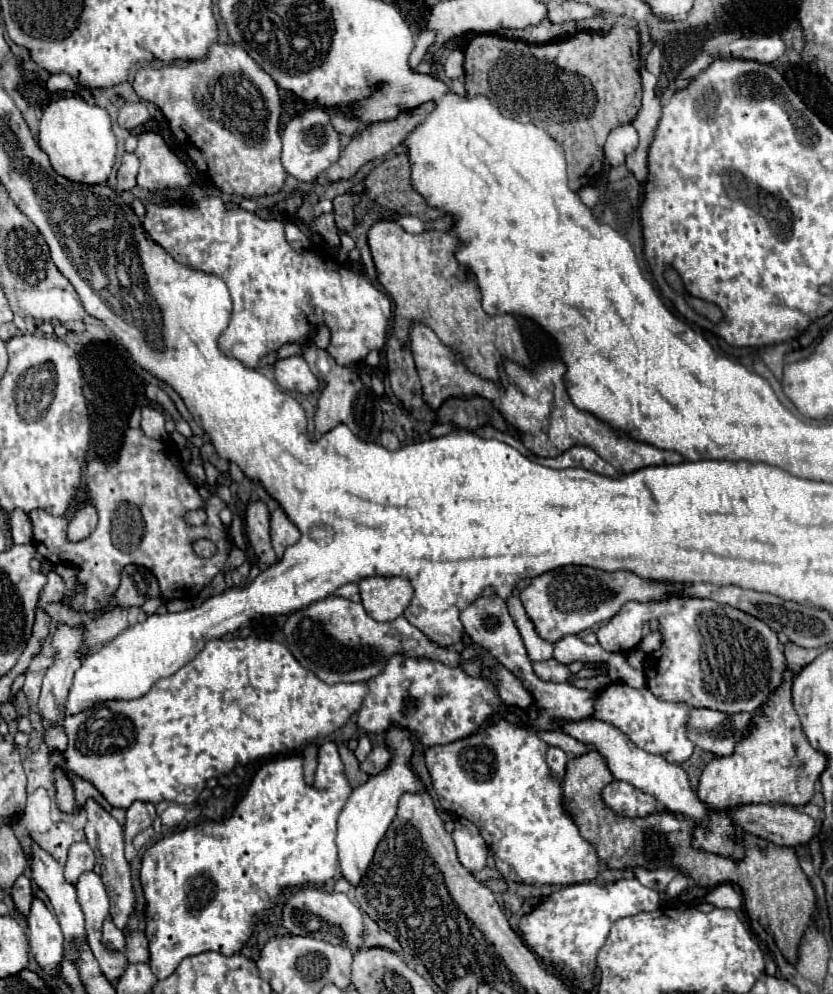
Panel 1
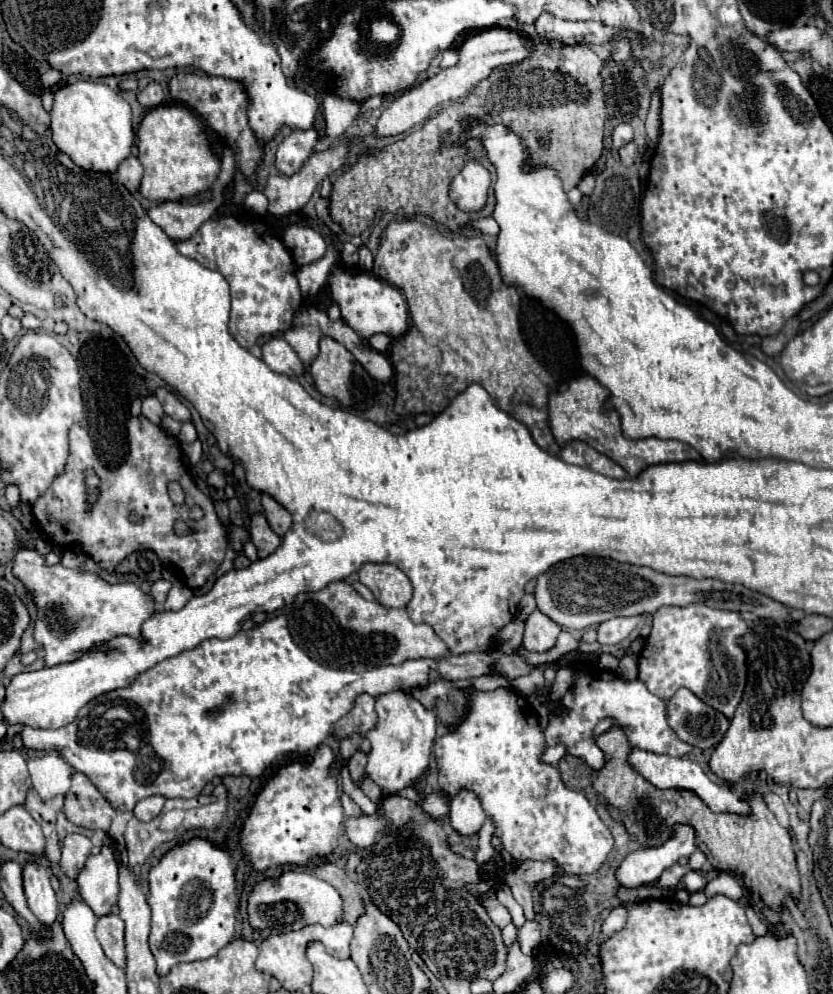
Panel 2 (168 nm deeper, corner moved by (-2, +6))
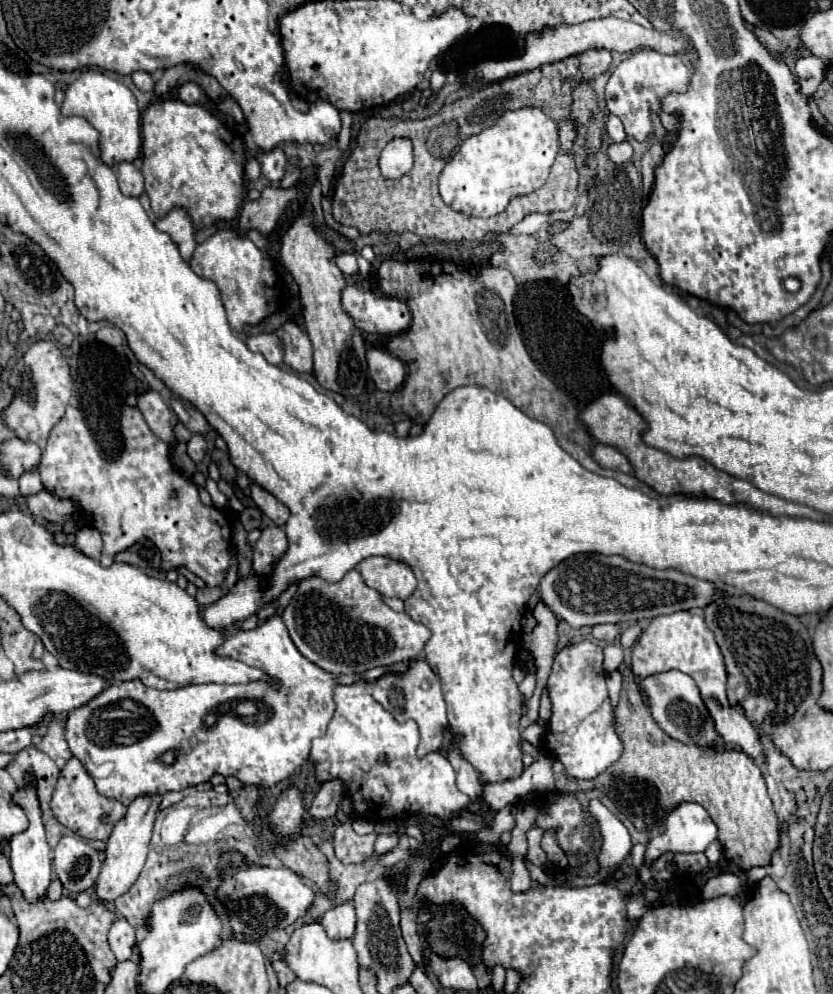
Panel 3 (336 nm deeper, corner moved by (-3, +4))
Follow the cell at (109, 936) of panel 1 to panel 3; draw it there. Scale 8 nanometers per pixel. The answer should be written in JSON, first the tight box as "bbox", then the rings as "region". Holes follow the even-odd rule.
{"bbox":[109,917,135,961],"region":[[[123,917],[115,919],[109,929],[109,947],[117,957],[117,961],[131,959],[133,945],[135,945],[135,929]]]}

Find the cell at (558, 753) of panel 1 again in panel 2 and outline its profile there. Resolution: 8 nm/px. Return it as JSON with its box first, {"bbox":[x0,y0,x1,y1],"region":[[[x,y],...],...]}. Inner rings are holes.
{"bbox":[544,671,692,770],"region":[[[608,671],[576,673],[572,687],[562,695],[558,707],[550,713],[550,723],[544,731],[546,745],[561,743],[566,746],[567,754],[583,759],[594,770],[600,770],[606,763],[606,757],[596,744],[593,730],[598,721],[607,716],[612,717],[614,723],[624,725],[632,747],[672,757],[682,757],[692,751],[692,747],[680,741],[670,729],[666,703],[660,697],[652,695],[642,681],[626,683]]]}

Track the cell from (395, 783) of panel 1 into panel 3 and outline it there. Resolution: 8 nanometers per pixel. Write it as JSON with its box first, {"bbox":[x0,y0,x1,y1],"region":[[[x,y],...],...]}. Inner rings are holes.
{"bbox":[373,661,447,757],"region":[[[417,661],[405,675],[385,675],[373,683],[373,699],[389,711],[399,723],[413,719],[419,725],[421,741],[417,747],[417,757],[425,757],[427,753],[439,751],[443,747],[443,731],[447,725],[445,699],[441,693],[441,681],[431,671],[427,661]]]}

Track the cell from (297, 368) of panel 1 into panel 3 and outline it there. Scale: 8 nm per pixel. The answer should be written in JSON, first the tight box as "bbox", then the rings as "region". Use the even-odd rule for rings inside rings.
{"bbox":[247,333,283,367],"region":[[[261,333],[247,339],[247,347],[255,353],[261,353],[271,365],[279,367],[283,363],[283,341],[273,333]]]}

